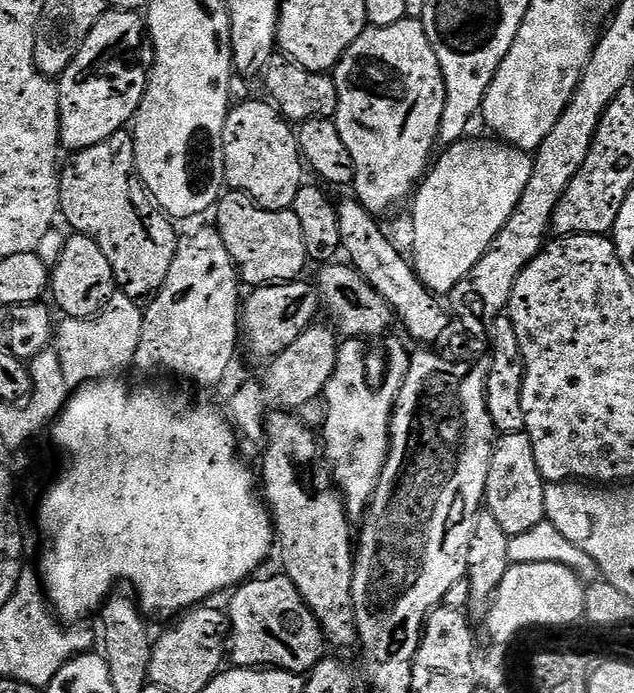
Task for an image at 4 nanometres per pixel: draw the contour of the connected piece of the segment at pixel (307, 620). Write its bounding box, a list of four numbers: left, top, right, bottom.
[226,574,326,674]

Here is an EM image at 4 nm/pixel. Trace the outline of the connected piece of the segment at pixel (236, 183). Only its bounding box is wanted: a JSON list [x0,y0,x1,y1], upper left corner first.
[224,98,306,210]

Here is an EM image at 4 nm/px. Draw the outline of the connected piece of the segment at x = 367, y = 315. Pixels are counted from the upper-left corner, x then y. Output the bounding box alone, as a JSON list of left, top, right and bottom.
[314,262,394,338]

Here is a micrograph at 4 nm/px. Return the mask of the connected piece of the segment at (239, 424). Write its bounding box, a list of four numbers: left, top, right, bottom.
[226,327,338,444]

